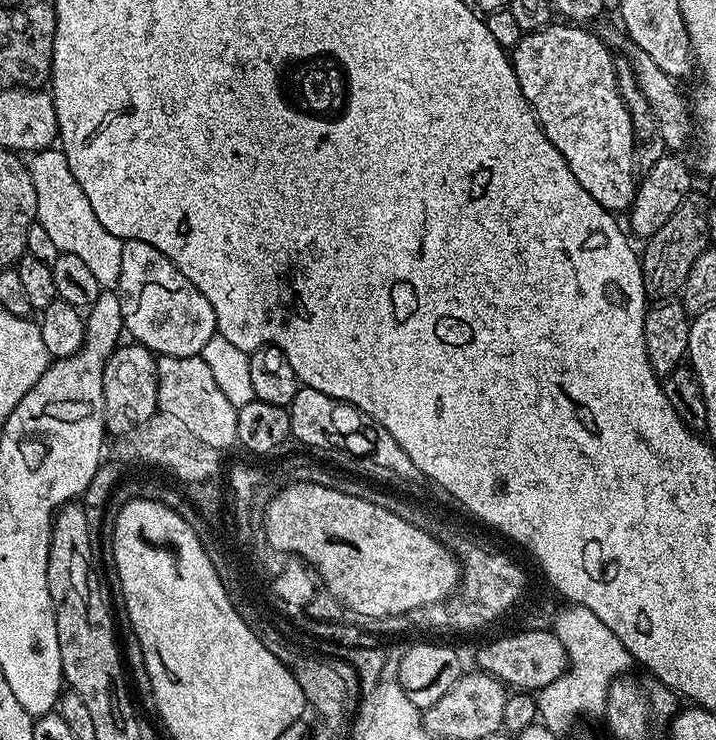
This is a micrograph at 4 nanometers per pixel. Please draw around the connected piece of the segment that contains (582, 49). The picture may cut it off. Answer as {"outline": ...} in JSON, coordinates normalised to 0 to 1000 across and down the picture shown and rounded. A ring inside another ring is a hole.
{"outline":[[[772,30],[749,43],[730,45],[712,70],[715,93],[721,96],[723,116],[729,116],[729,127],[743,145],[754,174],[763,186],[768,186],[779,208],[791,214],[796,235],[807,241],[813,257],[818,257],[818,262],[824,262],[824,268],[834,270],[846,285],[876,288],[888,272],[891,253],[891,212],[883,155],[874,149],[874,138],[869,138],[869,127],[863,122],[856,72],[849,72],[848,62],[816,38],[820,36]]]}

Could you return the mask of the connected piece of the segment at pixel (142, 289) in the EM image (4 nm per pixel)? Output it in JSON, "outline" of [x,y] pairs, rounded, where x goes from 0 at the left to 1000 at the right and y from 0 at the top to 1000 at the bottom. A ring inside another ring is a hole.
{"outline":[[[172,326],[165,395],[165,427],[177,453],[180,449],[189,464],[200,465],[214,478],[249,484],[278,481],[288,462],[303,453],[299,419],[277,386],[271,386],[271,381],[265,381],[265,376],[260,376],[237,349],[232,349],[232,343],[204,327]]]}

